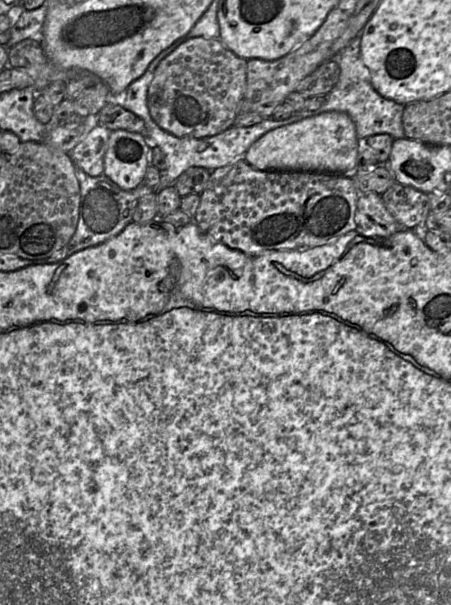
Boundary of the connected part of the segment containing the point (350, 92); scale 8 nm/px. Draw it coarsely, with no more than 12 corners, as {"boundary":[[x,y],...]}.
{"boundary":[[360,34],[340,51],[340,75],[316,111],[353,120],[358,138],[405,138],[404,105],[382,97],[360,57]]}

